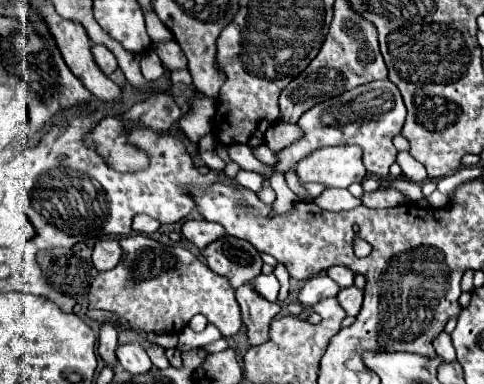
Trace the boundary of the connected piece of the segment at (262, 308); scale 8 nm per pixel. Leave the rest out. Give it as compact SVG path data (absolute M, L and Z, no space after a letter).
M251 283L237 289L237 303L241 307L241 321L247 327L247 337L251 345L261 345L269 341L269 325L273 317L281 311L277 303L265 301L251 289Z

